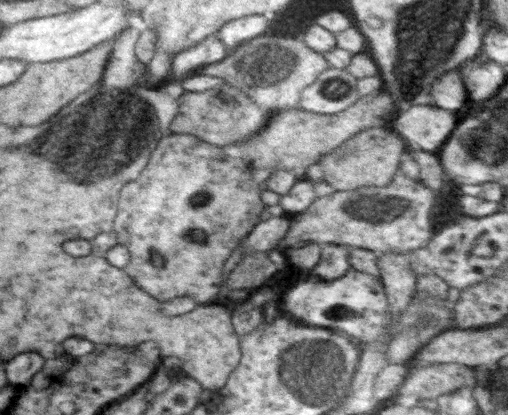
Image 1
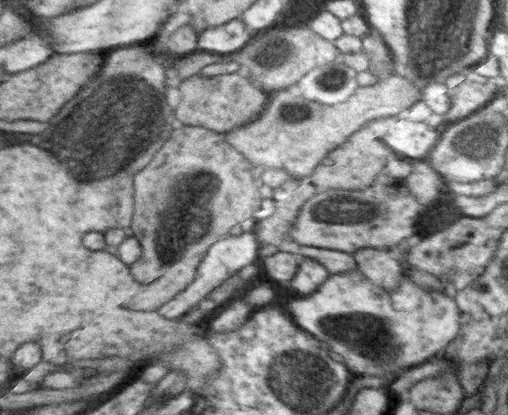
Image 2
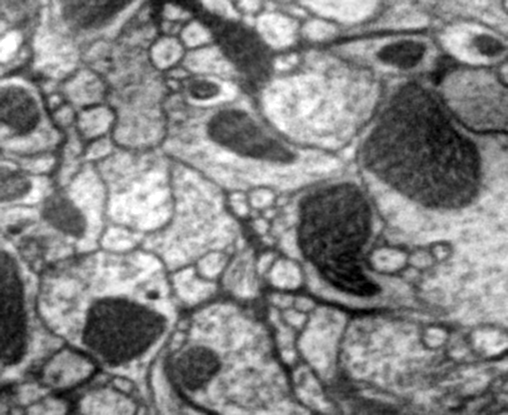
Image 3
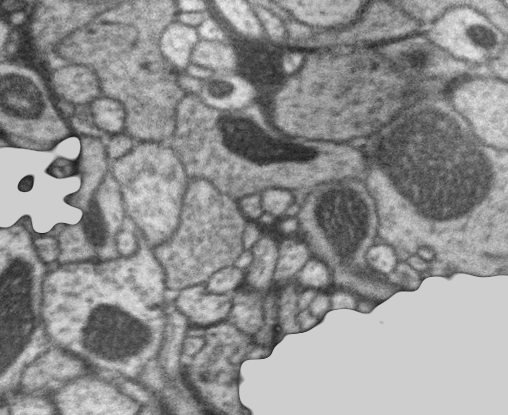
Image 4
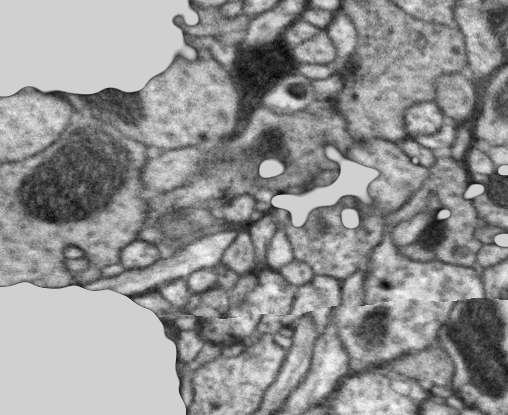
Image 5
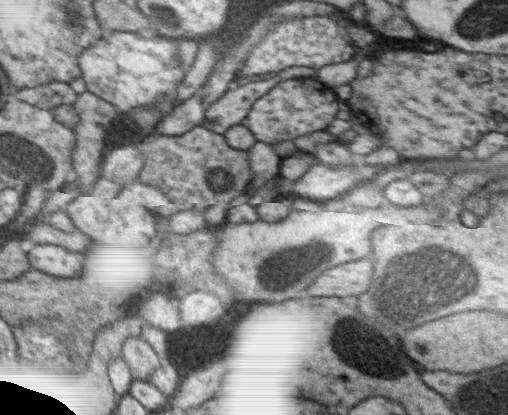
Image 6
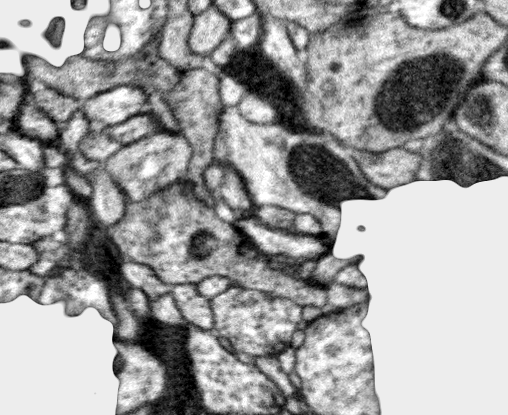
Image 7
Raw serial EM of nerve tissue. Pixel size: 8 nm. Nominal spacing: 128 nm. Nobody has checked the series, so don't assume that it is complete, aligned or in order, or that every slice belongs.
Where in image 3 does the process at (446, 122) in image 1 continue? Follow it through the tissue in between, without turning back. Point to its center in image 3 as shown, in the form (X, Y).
(94, 122)

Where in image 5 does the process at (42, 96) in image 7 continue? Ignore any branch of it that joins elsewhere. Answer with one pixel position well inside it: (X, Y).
(453, 97)

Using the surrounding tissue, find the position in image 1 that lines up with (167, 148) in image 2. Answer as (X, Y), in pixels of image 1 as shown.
(157, 162)

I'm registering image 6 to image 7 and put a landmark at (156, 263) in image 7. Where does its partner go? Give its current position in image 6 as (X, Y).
(180, 145)

